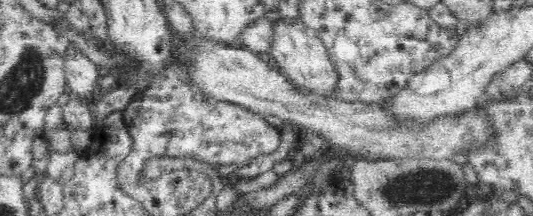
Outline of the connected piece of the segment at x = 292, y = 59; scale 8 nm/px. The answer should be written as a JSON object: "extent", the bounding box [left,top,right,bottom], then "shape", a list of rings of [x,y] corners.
{"extent":[269,17,339,95],"shape":[[[281,17],[274,22],[273,30],[274,43],[272,43],[269,59],[274,62],[288,82],[300,90],[331,95],[337,84],[339,73],[315,31],[306,26],[301,19],[288,21]]]}

